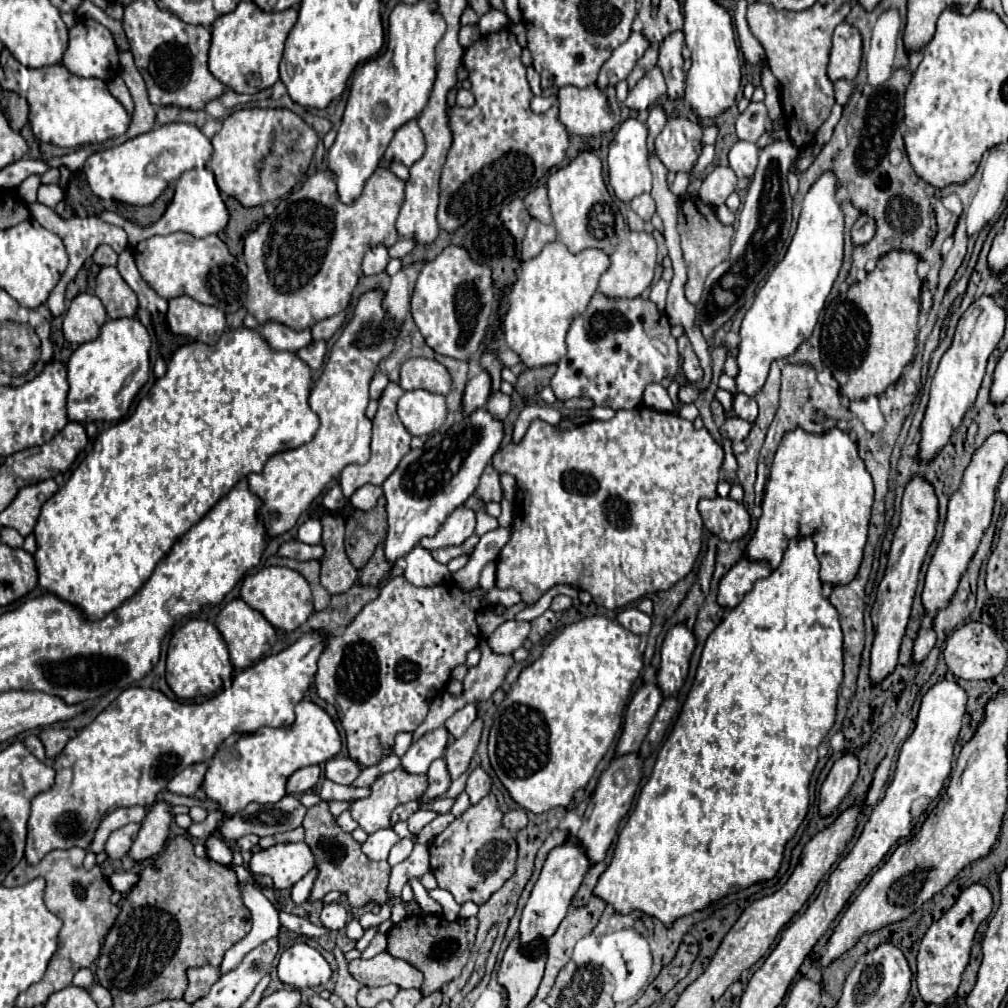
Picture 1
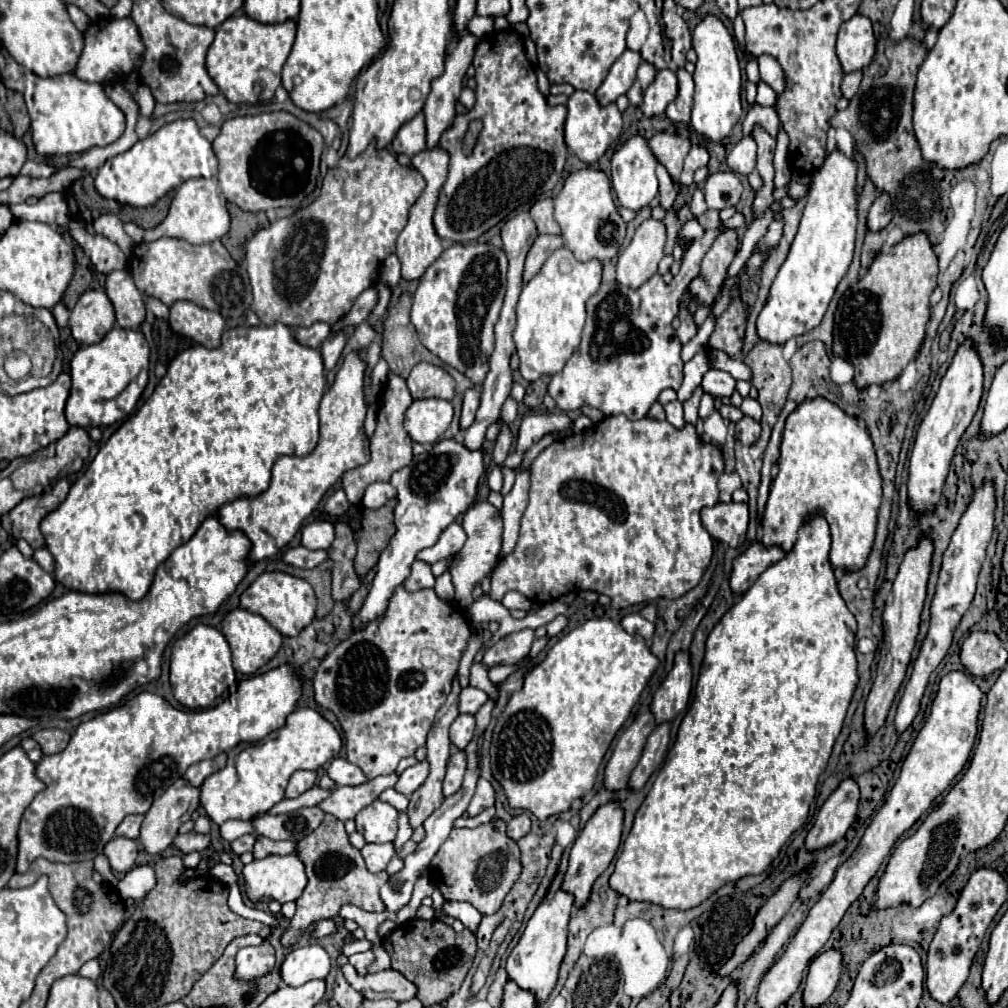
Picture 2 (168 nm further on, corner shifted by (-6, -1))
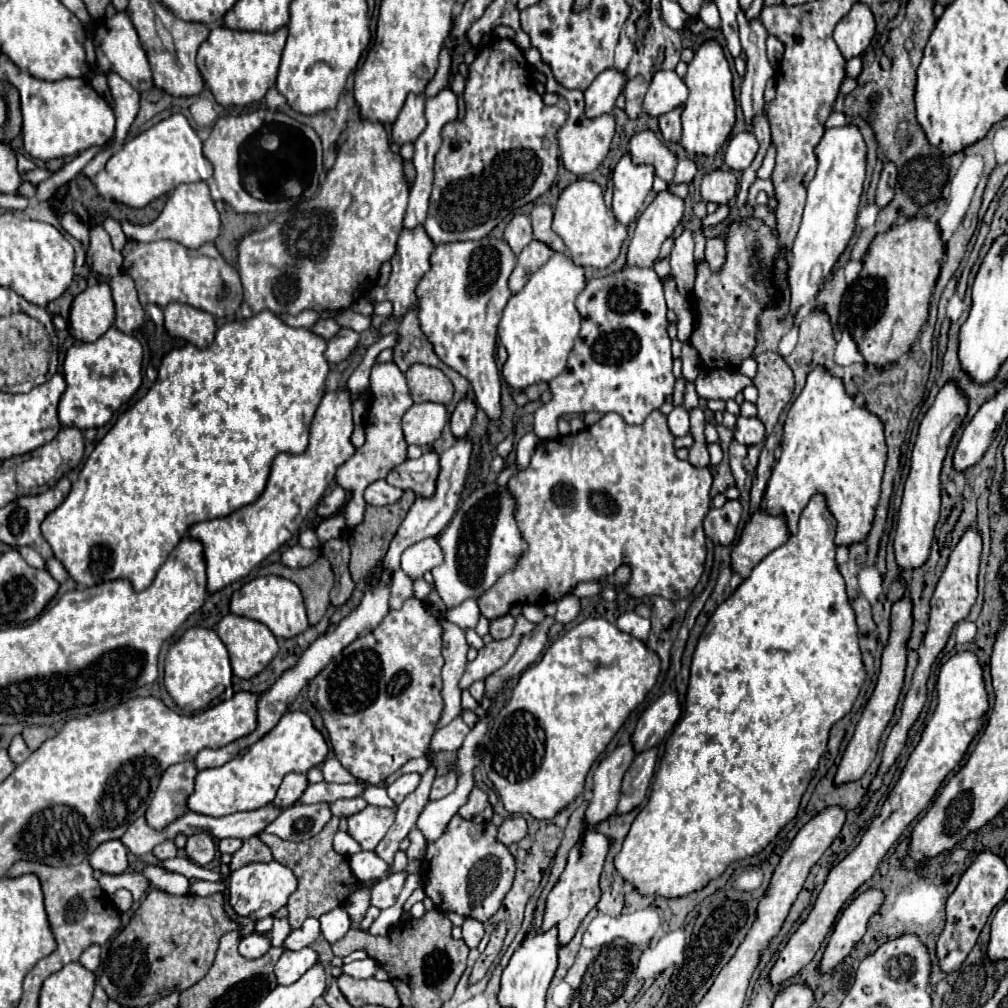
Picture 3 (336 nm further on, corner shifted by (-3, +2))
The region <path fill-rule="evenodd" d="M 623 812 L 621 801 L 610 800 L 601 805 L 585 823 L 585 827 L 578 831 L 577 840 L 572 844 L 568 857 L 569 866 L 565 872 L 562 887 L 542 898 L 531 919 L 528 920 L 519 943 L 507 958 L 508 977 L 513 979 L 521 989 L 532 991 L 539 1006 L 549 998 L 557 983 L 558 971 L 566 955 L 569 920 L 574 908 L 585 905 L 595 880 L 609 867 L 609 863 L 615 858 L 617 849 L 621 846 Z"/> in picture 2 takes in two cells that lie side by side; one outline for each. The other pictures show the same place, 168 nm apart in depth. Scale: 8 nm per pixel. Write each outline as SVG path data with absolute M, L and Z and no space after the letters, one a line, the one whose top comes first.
M610 800L608 803L601 805L591 815L591 818L585 823L585 827L578 831L577 837L572 844L572 849L569 855L569 866L565 872L562 888L564 891L569 891L575 896L574 908L579 908L585 905L588 901L591 888L598 879L601 873L604 873L609 863L615 858L617 849L621 846L621 834L624 826L623 805L621 801Z
M559 887L542 899L506 961L508 977L521 989L532 991L539 1006L549 998L558 980L558 971L566 955L568 926L574 912L575 896Z

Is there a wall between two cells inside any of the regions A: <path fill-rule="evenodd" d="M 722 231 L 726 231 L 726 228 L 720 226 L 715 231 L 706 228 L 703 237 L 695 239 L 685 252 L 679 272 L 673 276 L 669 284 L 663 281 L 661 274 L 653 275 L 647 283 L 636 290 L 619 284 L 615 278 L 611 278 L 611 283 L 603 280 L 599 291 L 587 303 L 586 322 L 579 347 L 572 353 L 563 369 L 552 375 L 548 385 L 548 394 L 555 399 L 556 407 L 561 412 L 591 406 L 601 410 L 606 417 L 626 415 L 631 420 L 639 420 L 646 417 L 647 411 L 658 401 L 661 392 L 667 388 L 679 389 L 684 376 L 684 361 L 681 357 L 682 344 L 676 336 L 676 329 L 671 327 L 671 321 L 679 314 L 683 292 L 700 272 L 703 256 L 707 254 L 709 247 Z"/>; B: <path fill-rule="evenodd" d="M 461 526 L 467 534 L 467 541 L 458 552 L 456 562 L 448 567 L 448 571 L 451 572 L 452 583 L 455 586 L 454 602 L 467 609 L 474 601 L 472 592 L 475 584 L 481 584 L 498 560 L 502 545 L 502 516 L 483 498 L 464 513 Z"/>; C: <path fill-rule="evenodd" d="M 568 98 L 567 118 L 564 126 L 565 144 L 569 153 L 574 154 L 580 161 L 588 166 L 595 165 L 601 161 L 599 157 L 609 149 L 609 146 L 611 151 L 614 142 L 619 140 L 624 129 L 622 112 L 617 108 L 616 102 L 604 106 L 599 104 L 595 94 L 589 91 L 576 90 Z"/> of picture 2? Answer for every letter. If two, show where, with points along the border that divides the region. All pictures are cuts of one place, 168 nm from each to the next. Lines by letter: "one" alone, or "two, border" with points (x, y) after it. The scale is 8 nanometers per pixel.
A: one
B: one
C: one

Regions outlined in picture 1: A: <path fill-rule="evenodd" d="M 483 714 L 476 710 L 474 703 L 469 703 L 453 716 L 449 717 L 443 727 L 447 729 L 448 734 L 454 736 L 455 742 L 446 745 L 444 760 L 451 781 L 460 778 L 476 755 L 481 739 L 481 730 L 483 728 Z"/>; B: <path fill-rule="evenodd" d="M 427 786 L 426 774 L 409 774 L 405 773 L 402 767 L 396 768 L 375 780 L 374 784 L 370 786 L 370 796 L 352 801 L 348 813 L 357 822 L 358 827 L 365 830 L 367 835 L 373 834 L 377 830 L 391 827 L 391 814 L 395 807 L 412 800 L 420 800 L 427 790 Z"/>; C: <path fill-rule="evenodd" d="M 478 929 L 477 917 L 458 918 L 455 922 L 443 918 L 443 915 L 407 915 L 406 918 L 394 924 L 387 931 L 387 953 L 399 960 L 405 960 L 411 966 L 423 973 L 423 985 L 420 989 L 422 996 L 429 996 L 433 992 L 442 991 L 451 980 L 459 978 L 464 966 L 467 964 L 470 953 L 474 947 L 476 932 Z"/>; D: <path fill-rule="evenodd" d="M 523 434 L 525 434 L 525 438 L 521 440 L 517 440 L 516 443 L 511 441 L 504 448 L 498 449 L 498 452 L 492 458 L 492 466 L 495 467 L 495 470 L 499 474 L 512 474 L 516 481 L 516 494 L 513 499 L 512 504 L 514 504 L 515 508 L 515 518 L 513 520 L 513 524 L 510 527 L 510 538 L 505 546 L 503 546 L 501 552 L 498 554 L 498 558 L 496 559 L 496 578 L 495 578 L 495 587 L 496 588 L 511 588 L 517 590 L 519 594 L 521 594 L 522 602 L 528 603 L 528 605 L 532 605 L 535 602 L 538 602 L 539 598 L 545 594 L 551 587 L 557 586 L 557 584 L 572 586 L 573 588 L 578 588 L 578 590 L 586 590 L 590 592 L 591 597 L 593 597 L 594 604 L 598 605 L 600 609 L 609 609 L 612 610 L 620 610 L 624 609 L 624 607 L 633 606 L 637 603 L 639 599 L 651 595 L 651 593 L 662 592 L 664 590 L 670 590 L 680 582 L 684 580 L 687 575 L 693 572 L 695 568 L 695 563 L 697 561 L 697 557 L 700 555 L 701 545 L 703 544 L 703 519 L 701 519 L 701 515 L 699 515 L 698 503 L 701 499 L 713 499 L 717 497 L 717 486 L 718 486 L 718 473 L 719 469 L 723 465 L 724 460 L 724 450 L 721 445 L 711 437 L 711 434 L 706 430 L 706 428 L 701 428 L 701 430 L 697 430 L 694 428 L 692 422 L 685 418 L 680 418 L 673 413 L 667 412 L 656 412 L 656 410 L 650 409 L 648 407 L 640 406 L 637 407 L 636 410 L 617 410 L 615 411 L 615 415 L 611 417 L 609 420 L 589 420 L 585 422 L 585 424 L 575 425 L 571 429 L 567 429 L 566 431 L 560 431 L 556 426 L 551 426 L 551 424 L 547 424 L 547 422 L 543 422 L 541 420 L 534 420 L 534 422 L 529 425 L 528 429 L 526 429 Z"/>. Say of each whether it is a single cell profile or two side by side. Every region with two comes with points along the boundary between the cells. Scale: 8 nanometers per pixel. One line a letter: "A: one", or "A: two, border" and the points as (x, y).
A: two, border (479, 712), (468, 728), (456, 739)
B: one
C: one
D: one

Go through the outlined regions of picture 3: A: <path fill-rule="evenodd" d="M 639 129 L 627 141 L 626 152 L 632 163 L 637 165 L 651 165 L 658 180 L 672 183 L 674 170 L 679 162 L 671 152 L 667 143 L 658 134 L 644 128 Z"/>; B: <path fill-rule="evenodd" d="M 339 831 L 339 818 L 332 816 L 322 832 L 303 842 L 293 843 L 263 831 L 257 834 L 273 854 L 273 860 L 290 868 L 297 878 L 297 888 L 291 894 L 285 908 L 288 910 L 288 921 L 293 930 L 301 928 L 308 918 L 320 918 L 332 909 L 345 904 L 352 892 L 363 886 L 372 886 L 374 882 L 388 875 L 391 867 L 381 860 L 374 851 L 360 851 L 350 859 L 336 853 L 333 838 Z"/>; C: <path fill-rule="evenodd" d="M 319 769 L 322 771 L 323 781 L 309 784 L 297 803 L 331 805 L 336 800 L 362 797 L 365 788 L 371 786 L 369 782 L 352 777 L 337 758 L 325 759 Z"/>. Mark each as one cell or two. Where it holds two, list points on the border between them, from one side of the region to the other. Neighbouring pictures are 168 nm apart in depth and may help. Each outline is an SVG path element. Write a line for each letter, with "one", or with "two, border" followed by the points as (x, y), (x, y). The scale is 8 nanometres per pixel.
A: one
B: two, border (349, 859), (349, 868), (359, 880), (371, 880), (373, 882)
C: two, border (357, 780), (349, 782), (322, 781)

